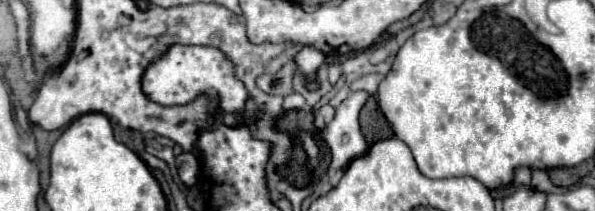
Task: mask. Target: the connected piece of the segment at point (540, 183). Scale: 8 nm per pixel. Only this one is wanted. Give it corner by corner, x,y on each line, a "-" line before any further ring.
533,170
531,186
533,186
535,190
547,192
547,194
551,194
551,192
565,192
565,190
569,190
569,188
557,188
557,186
553,186
553,182
549,180
549,174
547,174
545,170

